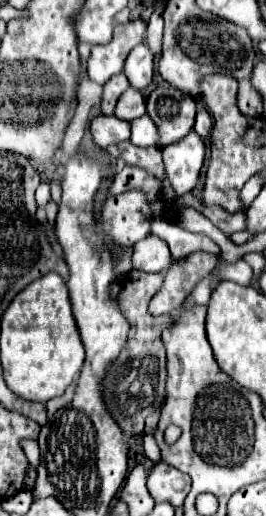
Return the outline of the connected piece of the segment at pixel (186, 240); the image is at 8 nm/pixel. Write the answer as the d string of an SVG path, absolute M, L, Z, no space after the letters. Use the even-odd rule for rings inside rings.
M154 215L152 217L152 223L150 223L150 233L158 235L160 239L164 239L172 251L172 257L178 261L180 257L186 257L194 251L210 251L214 255L220 253L220 247L208 239L206 235L200 235L200 233L190 233L190 231L184 231L182 227L178 227L176 223L172 221L166 221L166 219L160 219L160 215Z

